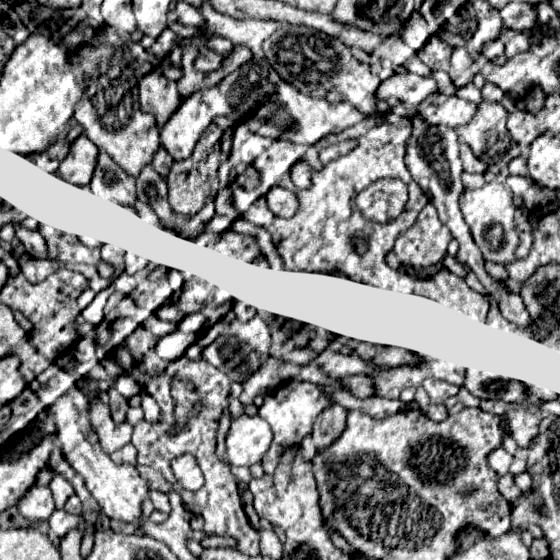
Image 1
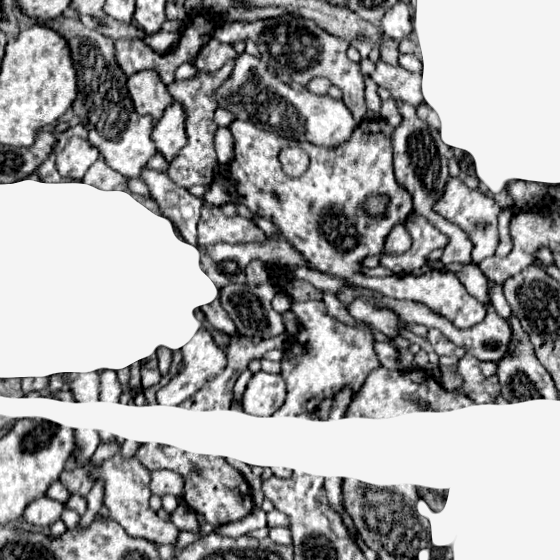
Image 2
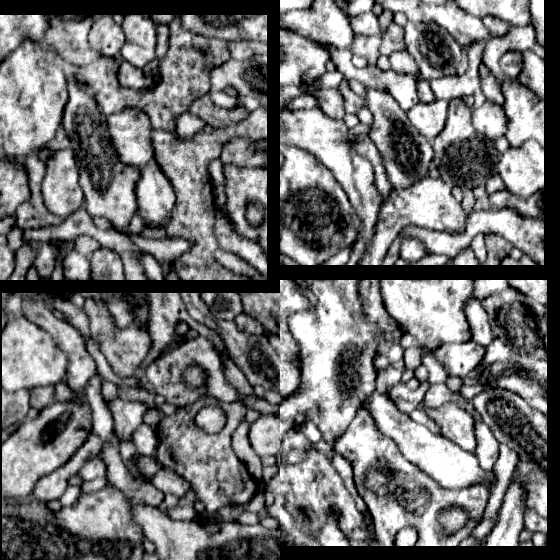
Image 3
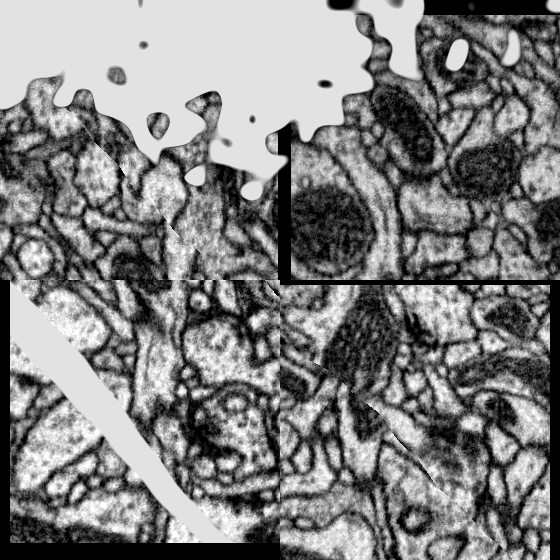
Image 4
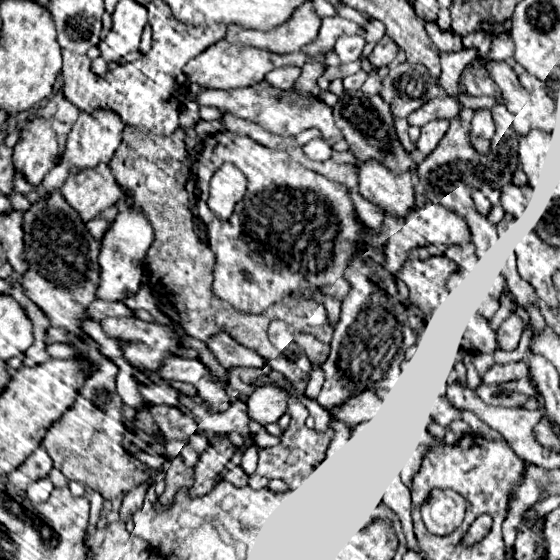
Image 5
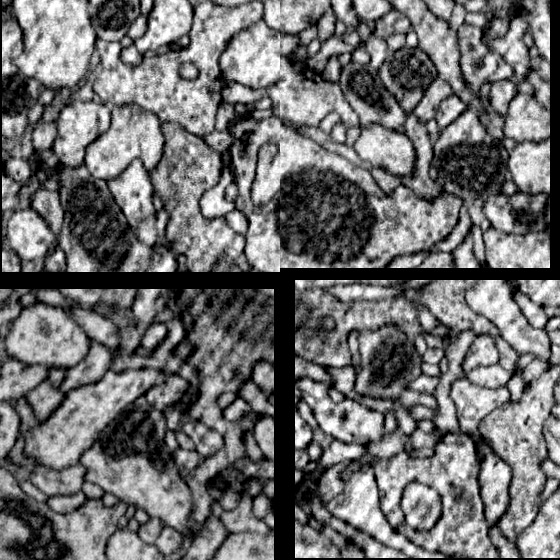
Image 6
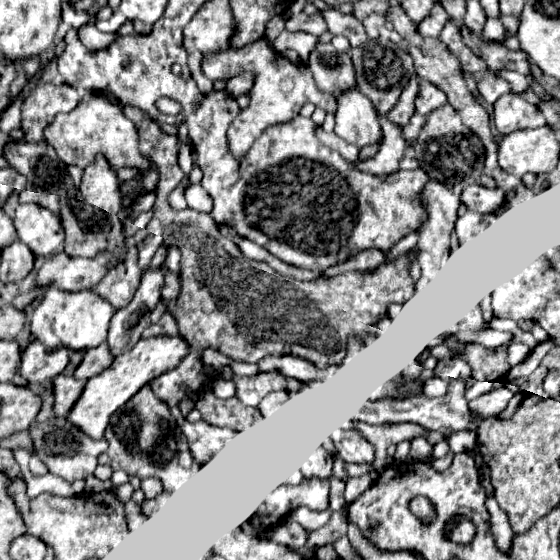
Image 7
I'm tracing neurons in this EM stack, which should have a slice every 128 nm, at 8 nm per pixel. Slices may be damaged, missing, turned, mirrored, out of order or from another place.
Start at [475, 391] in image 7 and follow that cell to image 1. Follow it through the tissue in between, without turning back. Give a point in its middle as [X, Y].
[548, 296]

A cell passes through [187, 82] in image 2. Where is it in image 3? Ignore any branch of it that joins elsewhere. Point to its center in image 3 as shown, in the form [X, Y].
[185, 160]

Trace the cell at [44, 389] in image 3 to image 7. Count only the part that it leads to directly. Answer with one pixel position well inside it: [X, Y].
[67, 391]

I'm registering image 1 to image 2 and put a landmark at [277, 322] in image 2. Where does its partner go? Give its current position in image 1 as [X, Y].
[265, 371]

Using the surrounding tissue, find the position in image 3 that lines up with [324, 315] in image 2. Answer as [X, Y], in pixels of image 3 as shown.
[310, 324]

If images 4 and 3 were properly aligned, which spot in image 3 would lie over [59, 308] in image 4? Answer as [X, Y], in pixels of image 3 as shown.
[27, 336]

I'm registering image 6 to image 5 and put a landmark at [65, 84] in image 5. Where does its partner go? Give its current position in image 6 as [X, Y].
[99, 73]

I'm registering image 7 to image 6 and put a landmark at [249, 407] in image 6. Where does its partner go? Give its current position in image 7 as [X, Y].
[254, 379]

